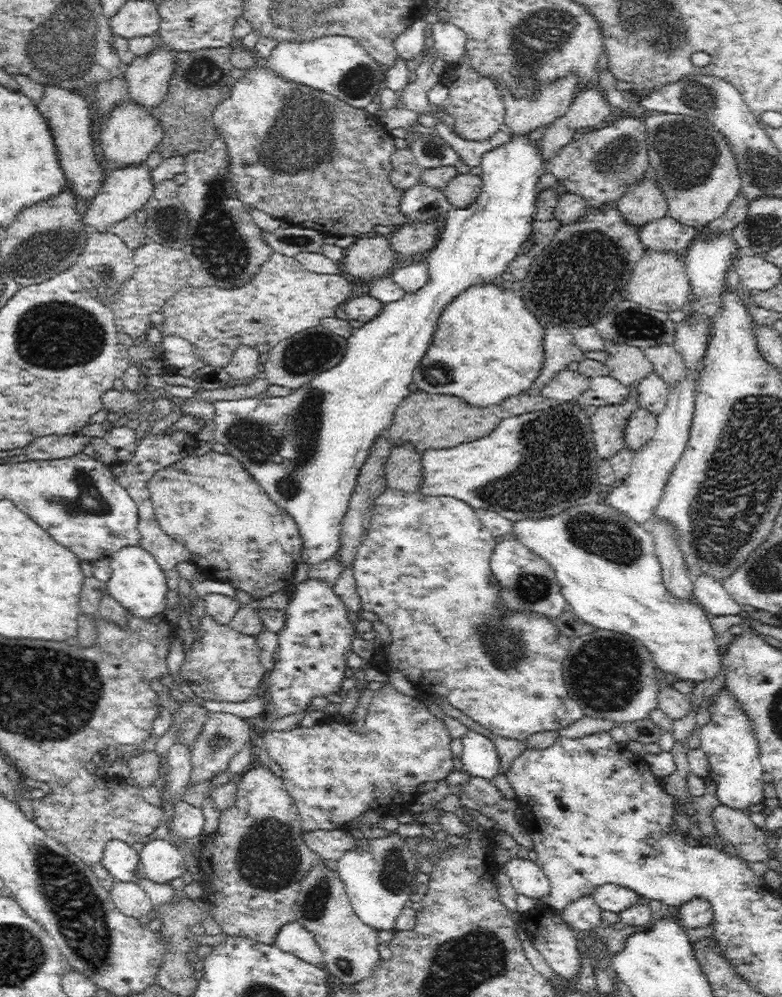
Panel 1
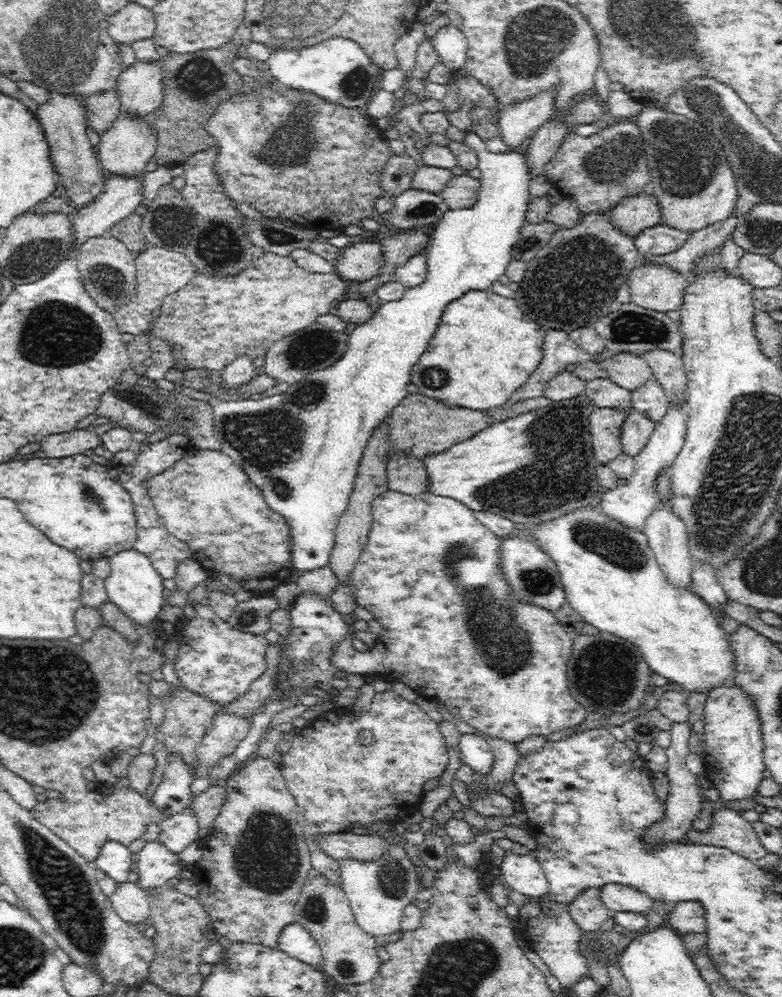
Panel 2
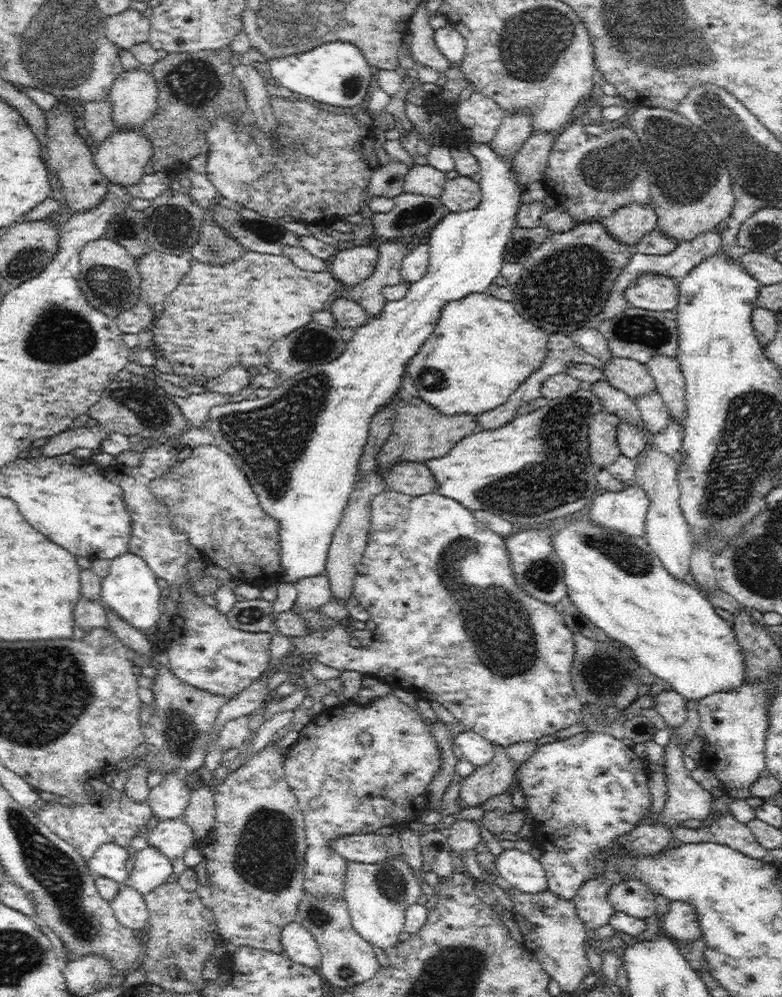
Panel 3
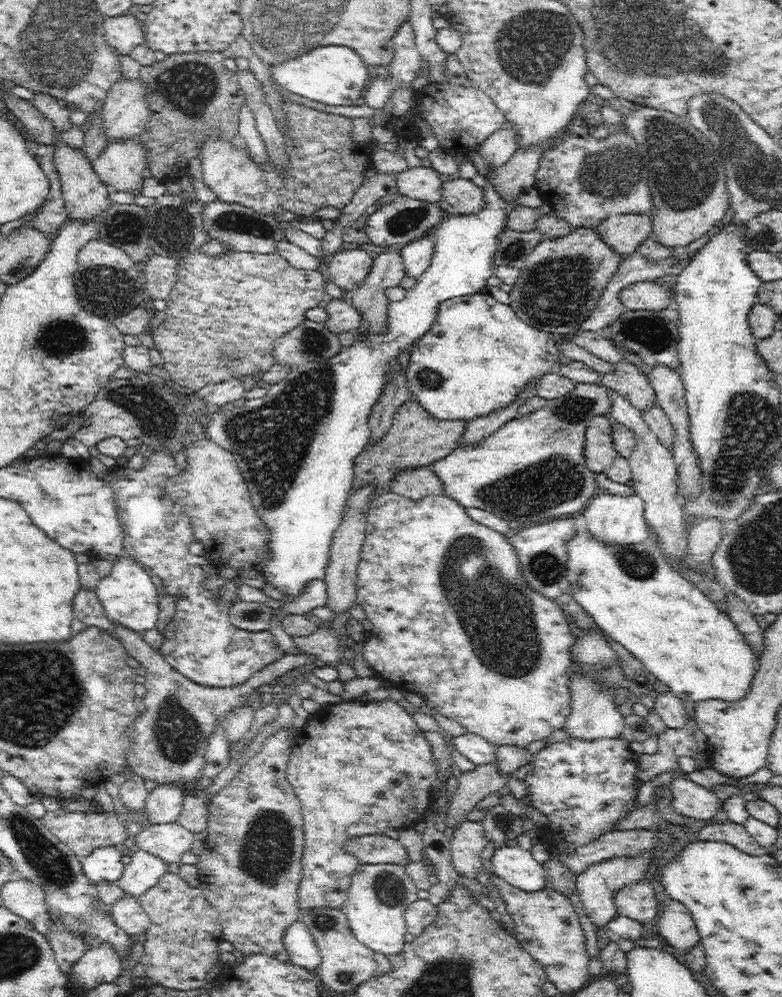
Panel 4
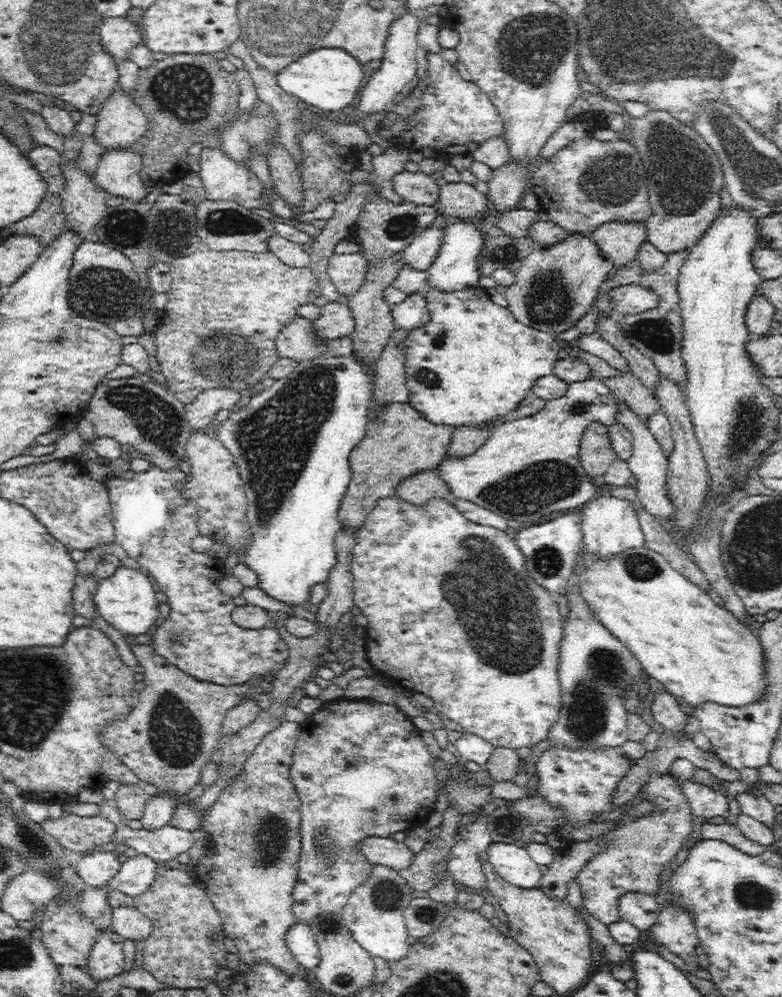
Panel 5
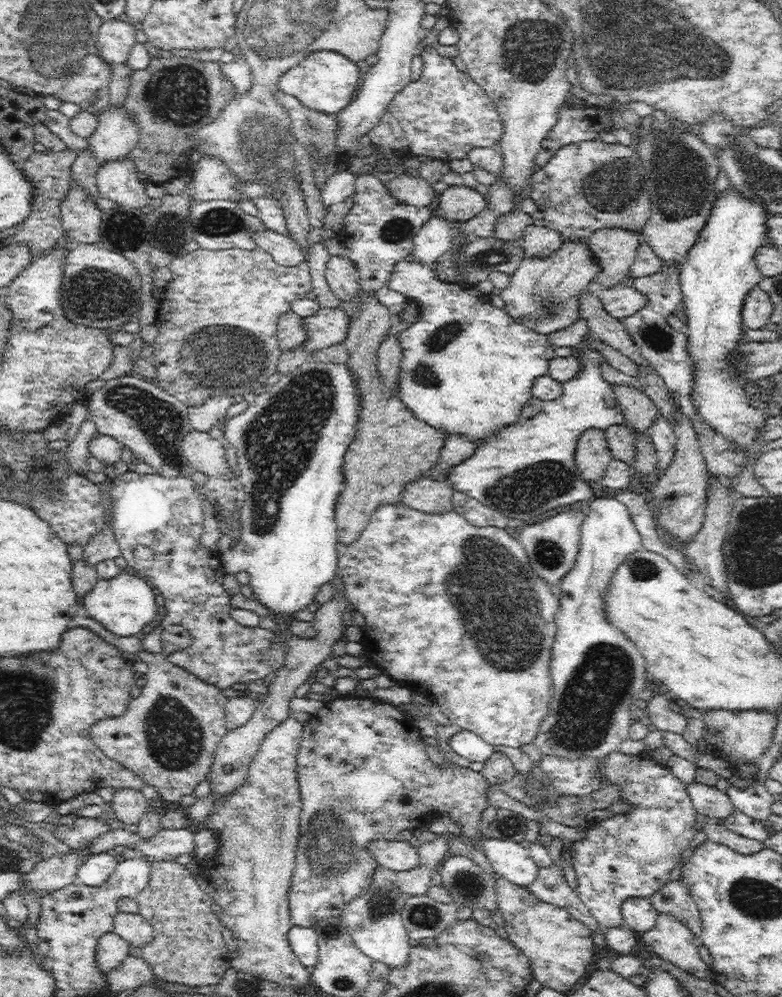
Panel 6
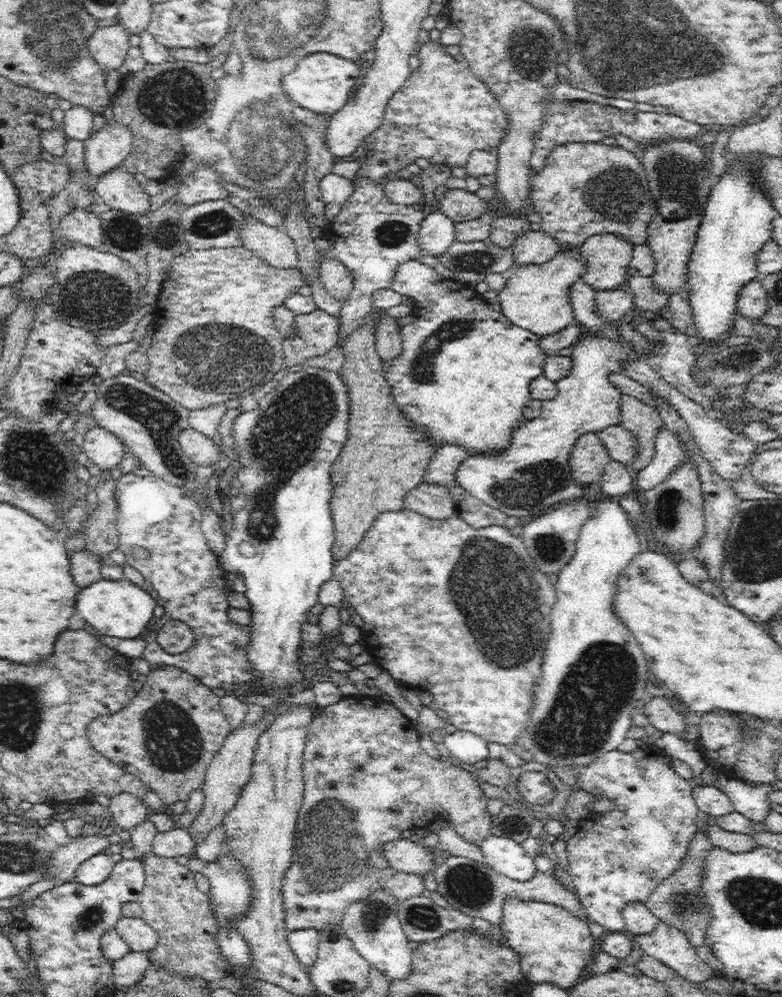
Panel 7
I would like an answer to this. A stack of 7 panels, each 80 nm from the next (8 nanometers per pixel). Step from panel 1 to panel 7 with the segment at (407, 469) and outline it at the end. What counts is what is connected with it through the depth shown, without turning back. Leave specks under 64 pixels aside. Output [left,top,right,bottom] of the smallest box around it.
[403,482,456,520]

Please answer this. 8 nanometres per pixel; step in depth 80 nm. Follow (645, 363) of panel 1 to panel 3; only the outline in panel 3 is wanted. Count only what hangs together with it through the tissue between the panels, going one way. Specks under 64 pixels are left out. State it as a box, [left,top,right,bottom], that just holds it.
[603,357,655,400]

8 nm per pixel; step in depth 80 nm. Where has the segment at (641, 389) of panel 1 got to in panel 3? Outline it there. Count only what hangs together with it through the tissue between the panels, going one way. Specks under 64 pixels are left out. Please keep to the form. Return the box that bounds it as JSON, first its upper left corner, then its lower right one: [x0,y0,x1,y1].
[635,389,671,434]

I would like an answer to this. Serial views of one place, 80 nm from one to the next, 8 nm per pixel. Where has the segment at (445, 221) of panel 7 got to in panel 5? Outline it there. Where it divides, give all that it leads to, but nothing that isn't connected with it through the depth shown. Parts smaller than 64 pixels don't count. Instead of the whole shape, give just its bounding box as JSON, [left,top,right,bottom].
[401,226,444,270]

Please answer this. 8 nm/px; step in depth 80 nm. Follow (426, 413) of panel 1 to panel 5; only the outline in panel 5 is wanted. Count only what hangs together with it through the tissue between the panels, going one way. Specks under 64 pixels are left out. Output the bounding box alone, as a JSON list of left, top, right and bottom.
[338,398,454,530]

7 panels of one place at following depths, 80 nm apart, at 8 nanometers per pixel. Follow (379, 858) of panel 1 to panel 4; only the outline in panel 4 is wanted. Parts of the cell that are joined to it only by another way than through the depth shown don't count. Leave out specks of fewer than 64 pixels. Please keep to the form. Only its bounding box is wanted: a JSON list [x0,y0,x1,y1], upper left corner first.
[342,863,418,956]

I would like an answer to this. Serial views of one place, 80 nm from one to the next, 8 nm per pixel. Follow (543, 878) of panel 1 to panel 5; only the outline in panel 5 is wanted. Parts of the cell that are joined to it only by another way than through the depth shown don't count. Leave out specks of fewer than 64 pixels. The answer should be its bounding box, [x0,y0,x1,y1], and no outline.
[486,842,540,888]

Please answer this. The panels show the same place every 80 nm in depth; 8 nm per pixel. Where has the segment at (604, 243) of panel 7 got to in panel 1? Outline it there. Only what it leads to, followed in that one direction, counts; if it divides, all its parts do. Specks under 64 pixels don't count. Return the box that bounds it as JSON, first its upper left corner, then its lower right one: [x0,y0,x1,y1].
[615,172,668,229]

